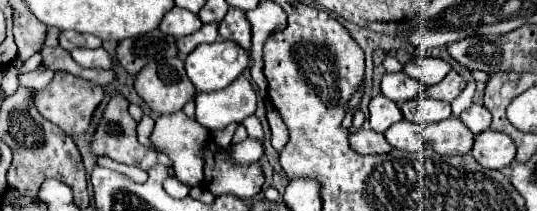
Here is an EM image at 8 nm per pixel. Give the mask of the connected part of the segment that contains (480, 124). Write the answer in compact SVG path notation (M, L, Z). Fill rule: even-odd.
M471 104L467 110L459 114L459 120L473 132L479 134L489 128L491 124L491 112L483 104Z

